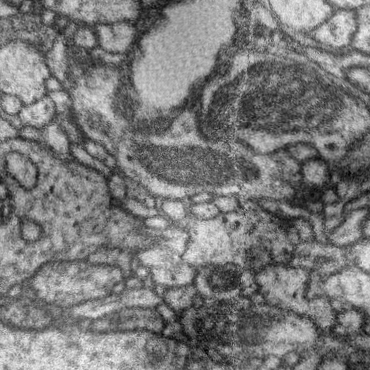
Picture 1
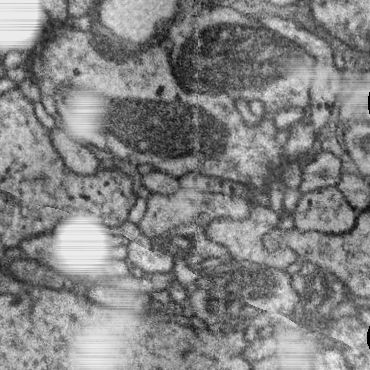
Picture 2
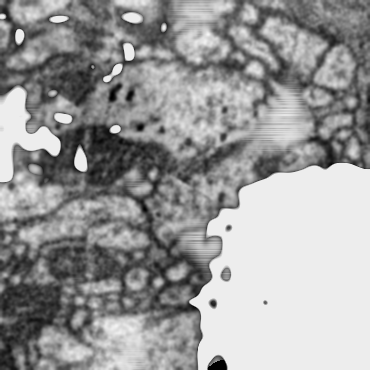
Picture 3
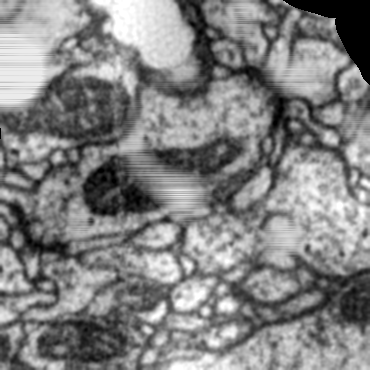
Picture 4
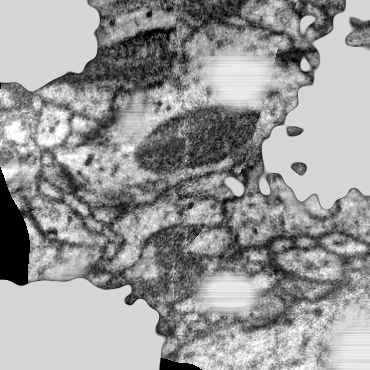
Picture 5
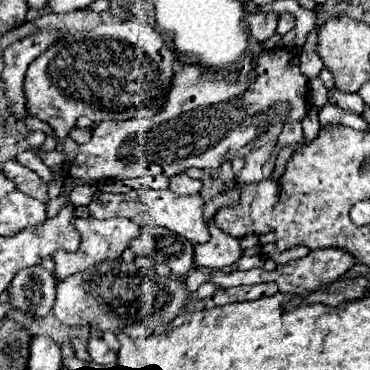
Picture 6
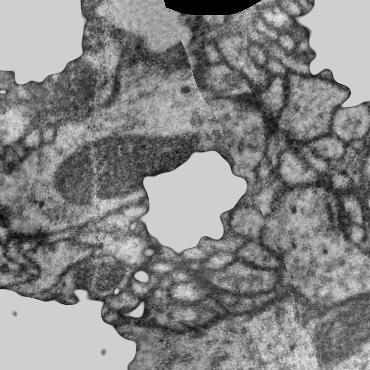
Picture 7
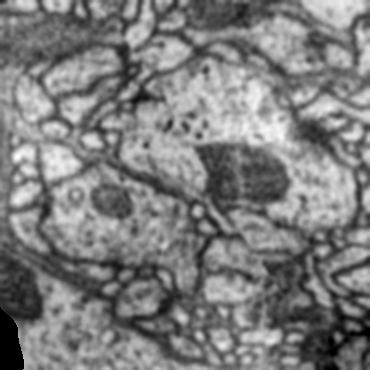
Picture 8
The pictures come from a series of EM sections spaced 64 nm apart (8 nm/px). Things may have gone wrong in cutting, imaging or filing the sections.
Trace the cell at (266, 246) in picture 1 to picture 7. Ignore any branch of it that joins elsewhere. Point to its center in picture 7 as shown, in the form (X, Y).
(133, 251)

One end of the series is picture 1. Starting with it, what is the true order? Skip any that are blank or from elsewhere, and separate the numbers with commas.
1, 6, 2, 4, 7, 5, 3, 8

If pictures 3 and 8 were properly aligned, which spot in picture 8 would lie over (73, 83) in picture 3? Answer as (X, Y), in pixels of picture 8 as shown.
(286, 81)

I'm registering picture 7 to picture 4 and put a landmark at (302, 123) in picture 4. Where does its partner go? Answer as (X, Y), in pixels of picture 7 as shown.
(298, 152)

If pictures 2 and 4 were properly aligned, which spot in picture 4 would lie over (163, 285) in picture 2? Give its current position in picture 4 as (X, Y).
(182, 322)

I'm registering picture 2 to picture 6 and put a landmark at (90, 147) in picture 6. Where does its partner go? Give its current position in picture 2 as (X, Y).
(247, 133)

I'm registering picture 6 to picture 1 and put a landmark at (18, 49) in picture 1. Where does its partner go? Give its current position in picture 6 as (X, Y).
(353, 29)

